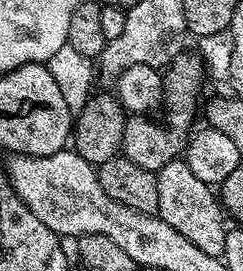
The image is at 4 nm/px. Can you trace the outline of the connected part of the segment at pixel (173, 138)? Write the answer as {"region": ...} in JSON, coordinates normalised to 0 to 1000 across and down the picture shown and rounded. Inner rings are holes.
{"region":[[[757,185],[745,188],[741,199],[675,255],[671,266],[671,328],[679,339],[679,365],[671,373],[671,399],[675,410],[695,410],[695,417],[683,421],[679,443],[687,454],[695,454],[695,472],[675,472],[663,458],[642,458],[638,446],[630,446],[630,435],[617,435],[609,424],[597,421],[547,421],[527,432],[514,446],[514,461],[506,465],[506,494],[498,498],[498,561],[514,579],[523,579],[527,590],[539,598],[556,598],[556,613],[588,613],[588,627],[605,627],[609,635],[642,642],[658,620],[671,613],[687,613],[687,598],[704,598],[708,590],[733,587],[749,572],[753,550],[765,542],[770,531],[770,506],[782,498],[786,476],[778,480],[778,469],[794,458],[794,424],[815,424],[819,413],[819,384],[811,399],[811,365],[827,354],[827,306],[835,306],[844,295],[844,236],[835,225],[823,221],[819,210],[807,207],[802,196],[782,192],[782,185]]]}

